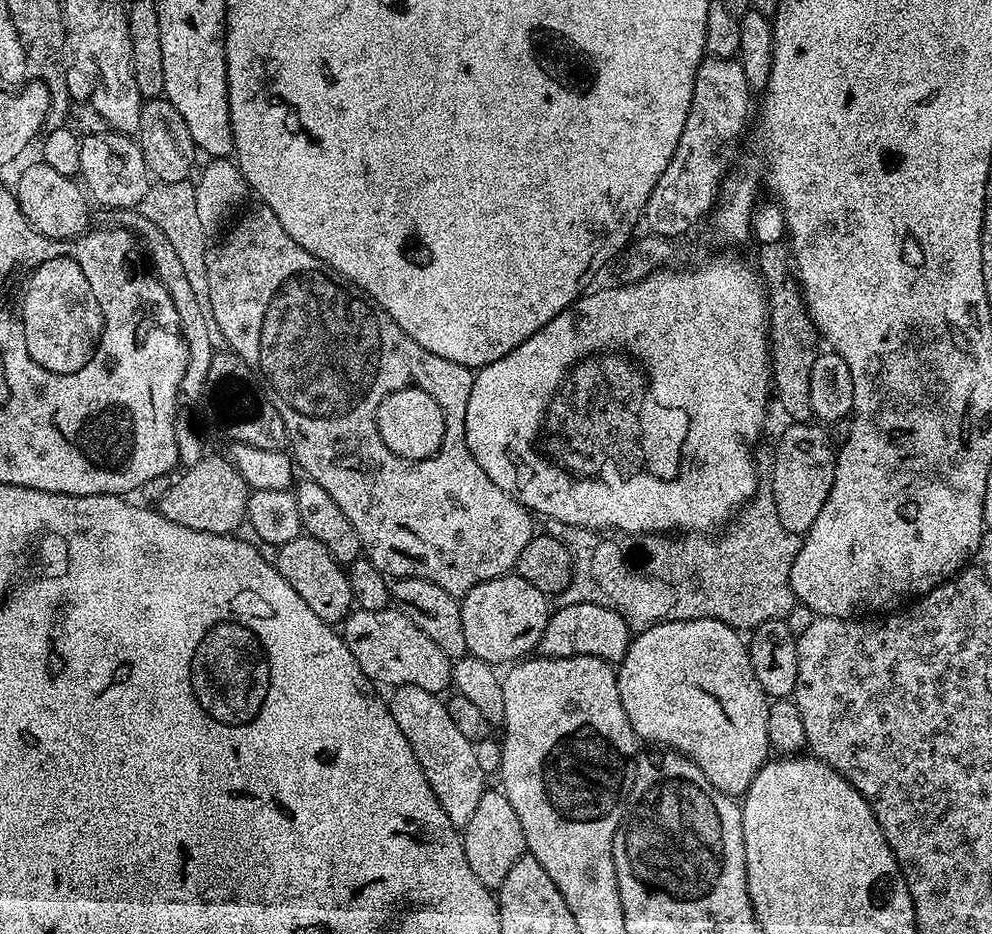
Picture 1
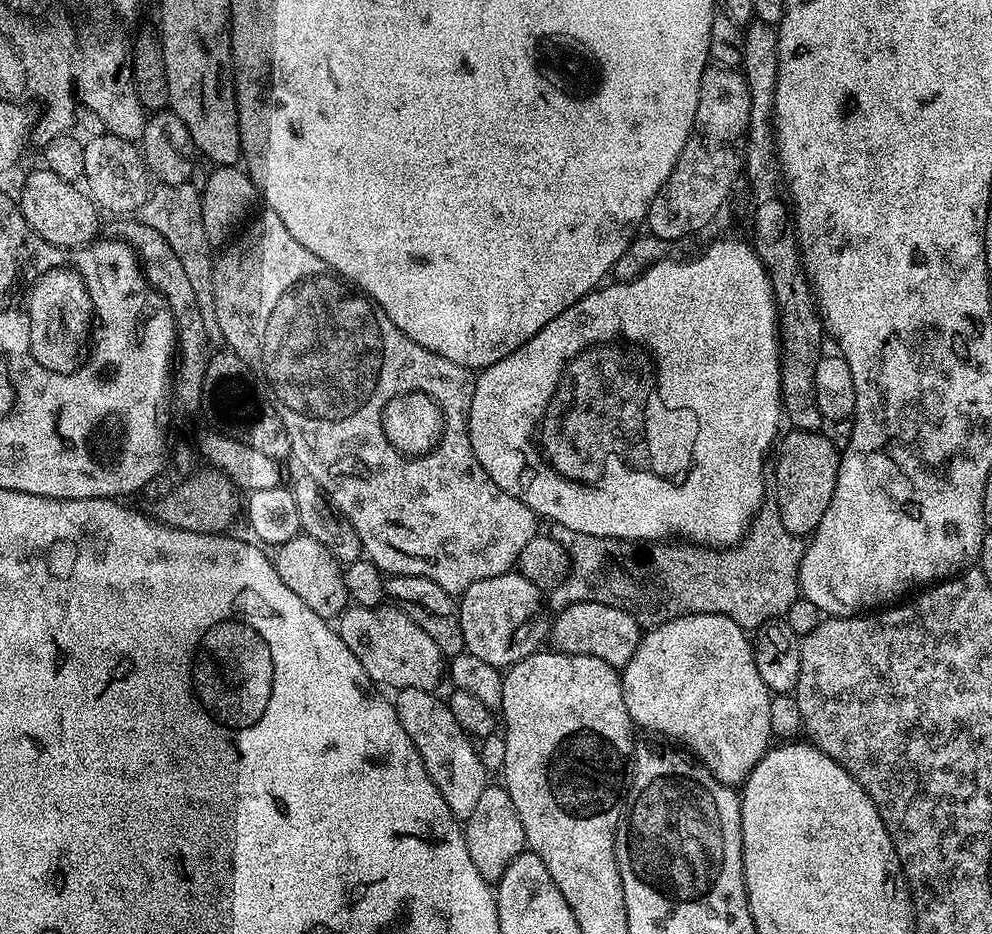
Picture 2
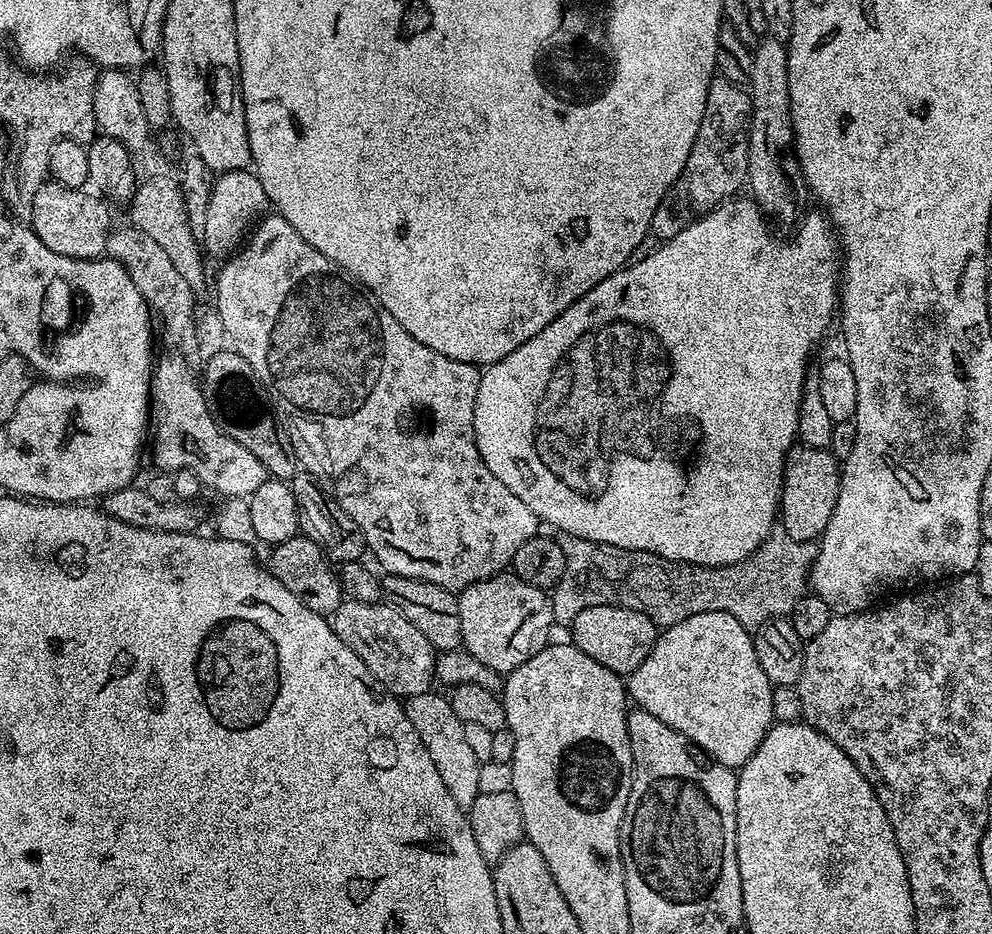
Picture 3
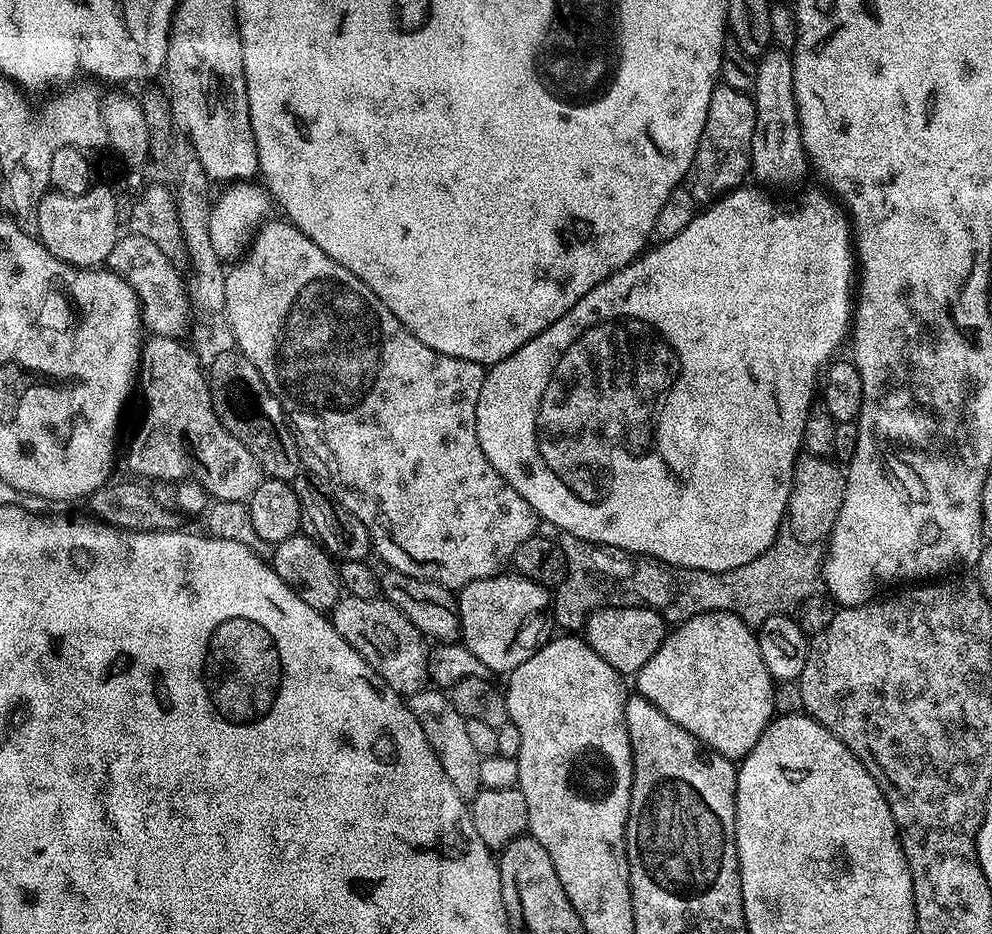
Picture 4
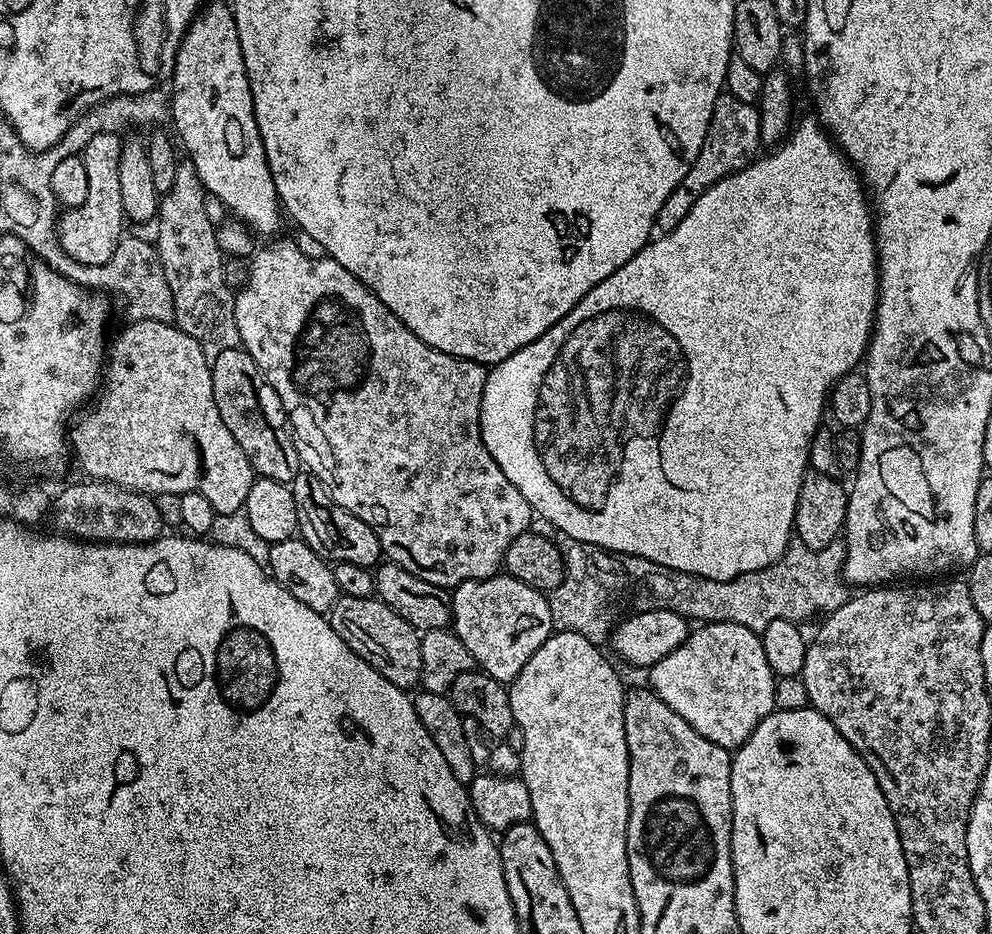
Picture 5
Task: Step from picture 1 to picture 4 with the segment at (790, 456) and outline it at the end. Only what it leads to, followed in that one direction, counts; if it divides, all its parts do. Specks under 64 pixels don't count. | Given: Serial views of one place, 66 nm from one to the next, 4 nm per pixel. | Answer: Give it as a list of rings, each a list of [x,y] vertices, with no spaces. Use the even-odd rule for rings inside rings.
[[[804,454],[797,460],[792,475],[786,524],[798,542],[820,546],[831,537],[834,522],[838,522],[838,510],[842,510],[845,479],[841,465],[831,459]]]

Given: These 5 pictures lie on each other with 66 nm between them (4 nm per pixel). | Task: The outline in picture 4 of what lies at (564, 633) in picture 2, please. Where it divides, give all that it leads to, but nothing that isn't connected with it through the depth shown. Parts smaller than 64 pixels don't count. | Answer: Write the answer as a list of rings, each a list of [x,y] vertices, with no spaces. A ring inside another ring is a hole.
[[[602,608],[586,621],[586,639],[594,654],[601,656],[621,674],[635,674],[654,658],[670,628],[663,616],[649,608]]]

